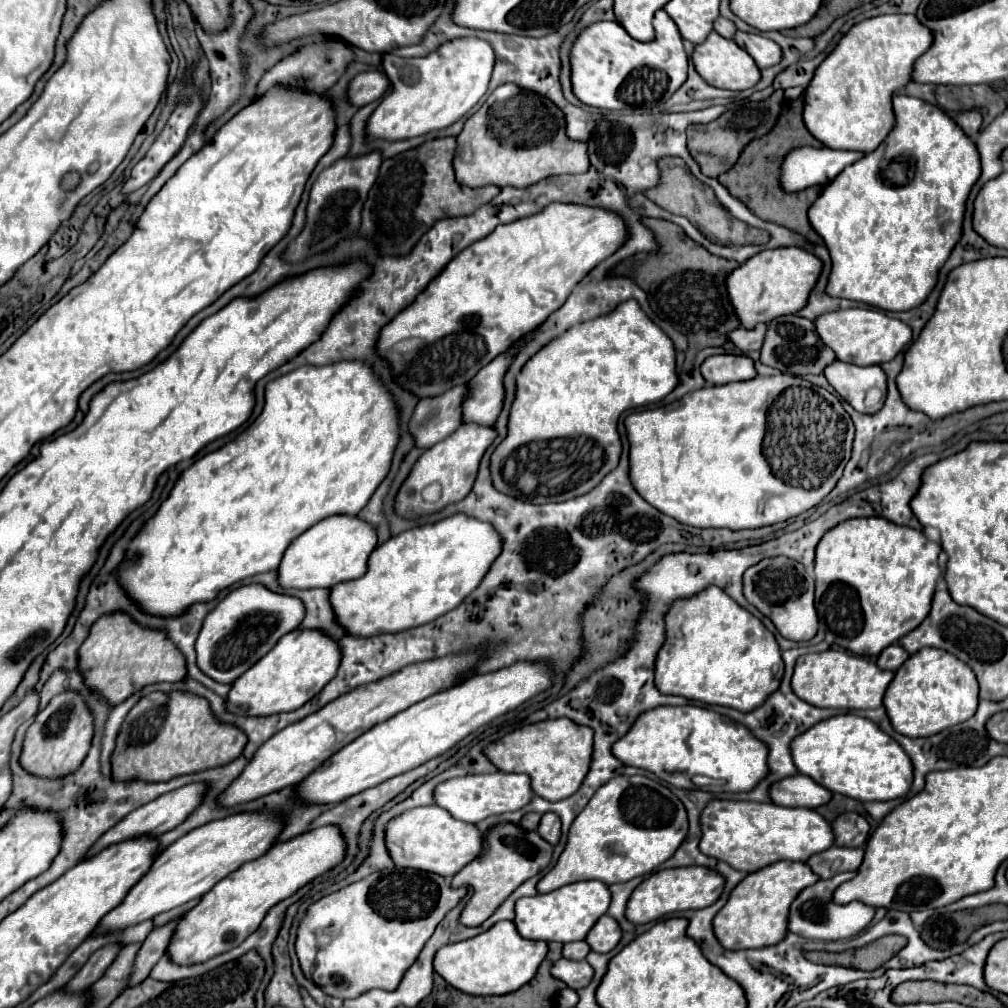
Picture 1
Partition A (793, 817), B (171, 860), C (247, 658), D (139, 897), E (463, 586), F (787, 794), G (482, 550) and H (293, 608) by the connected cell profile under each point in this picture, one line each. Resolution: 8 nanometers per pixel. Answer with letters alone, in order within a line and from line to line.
A
B D
C H
E G
F

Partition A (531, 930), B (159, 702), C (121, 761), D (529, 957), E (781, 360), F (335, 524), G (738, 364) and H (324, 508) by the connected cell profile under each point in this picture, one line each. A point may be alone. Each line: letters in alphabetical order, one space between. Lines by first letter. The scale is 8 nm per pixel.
A
B C
D
E
F
G
H

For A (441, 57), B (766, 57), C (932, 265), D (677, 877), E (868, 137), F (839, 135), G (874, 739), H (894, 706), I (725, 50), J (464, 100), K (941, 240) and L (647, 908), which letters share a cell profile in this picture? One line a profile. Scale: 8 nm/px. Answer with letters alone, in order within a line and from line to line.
A J
B
C K
D L
E F
G
H
I

